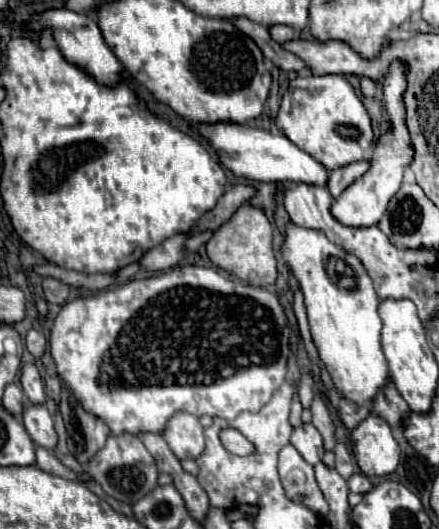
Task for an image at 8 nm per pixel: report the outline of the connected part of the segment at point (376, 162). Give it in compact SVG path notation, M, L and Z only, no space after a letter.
M401 60L391 62L389 72L383 78L383 114L387 122L387 130L383 136L377 138L373 152L371 152L371 168L355 180L339 198L335 198L331 212L333 216L347 224L347 226L375 226L383 212L387 210L389 200L395 196L395 192L401 188L403 174L413 162L413 144L409 138L409 130L405 126L405 104L403 104L403 94L407 90L407 64Z

